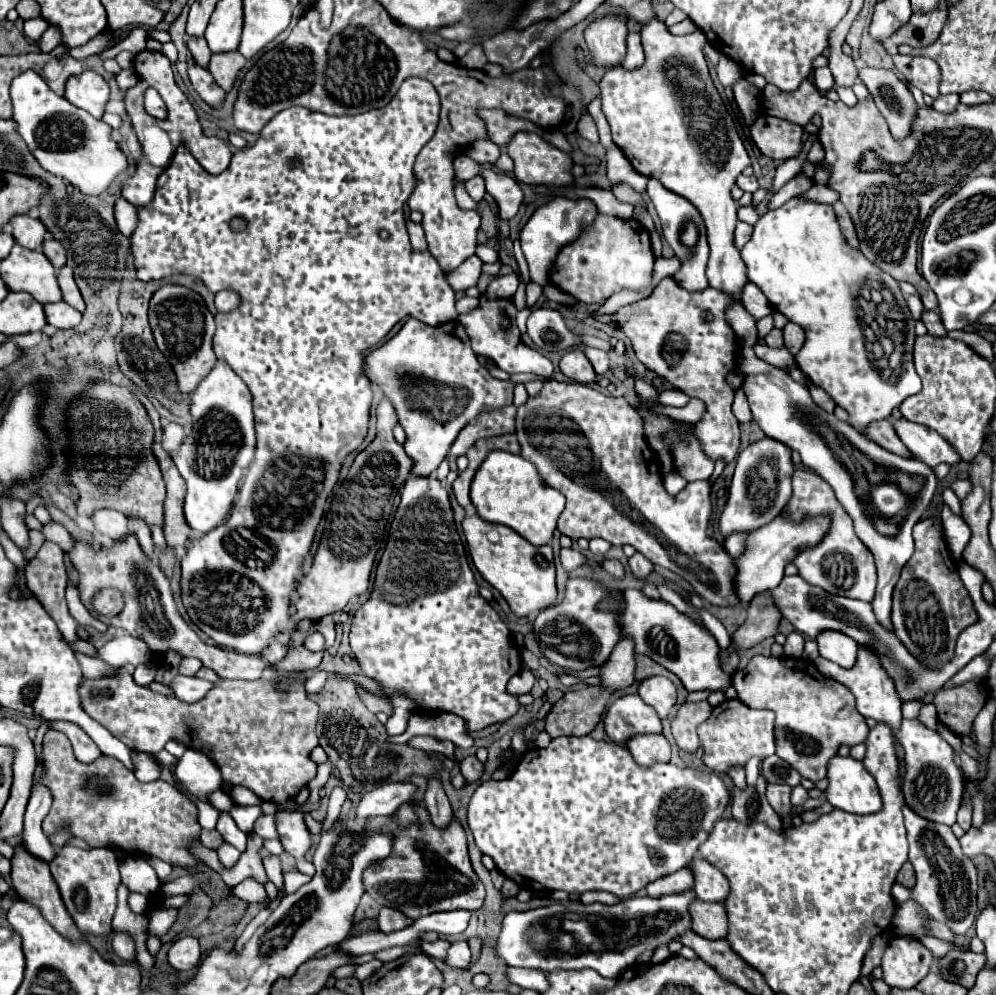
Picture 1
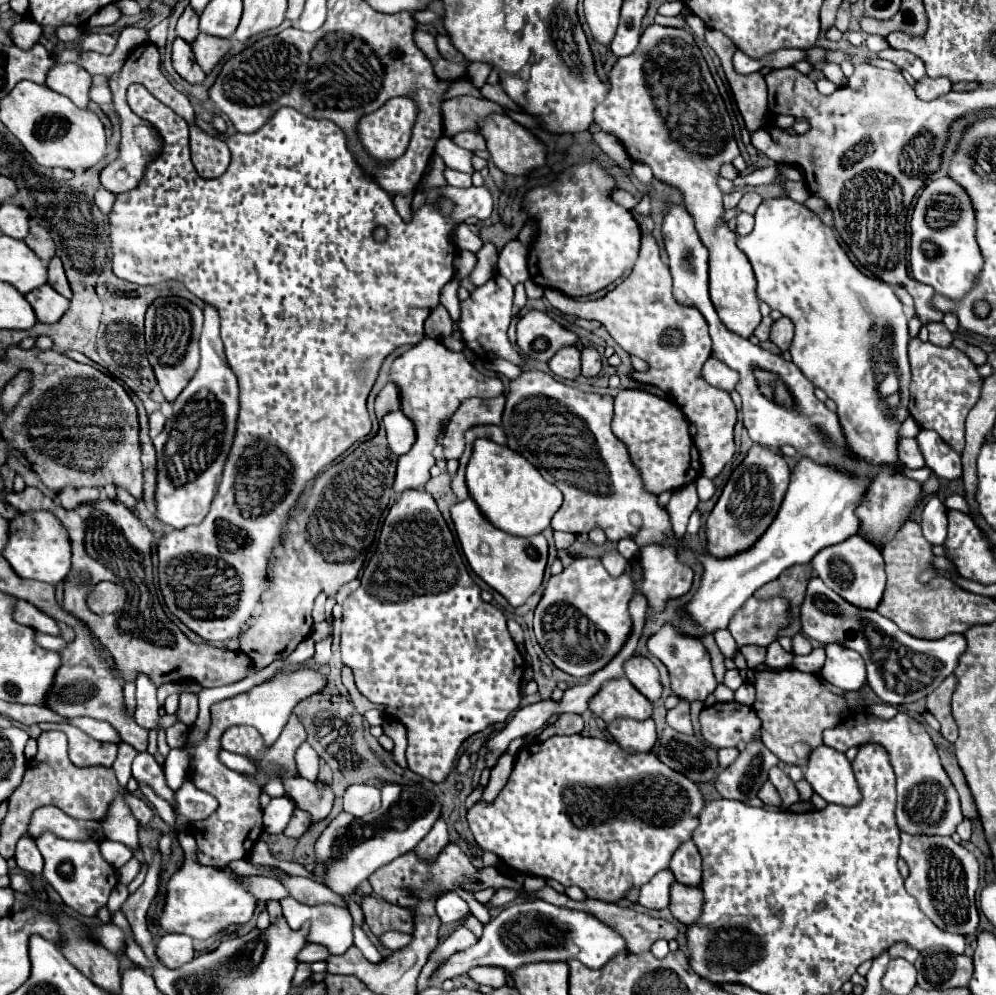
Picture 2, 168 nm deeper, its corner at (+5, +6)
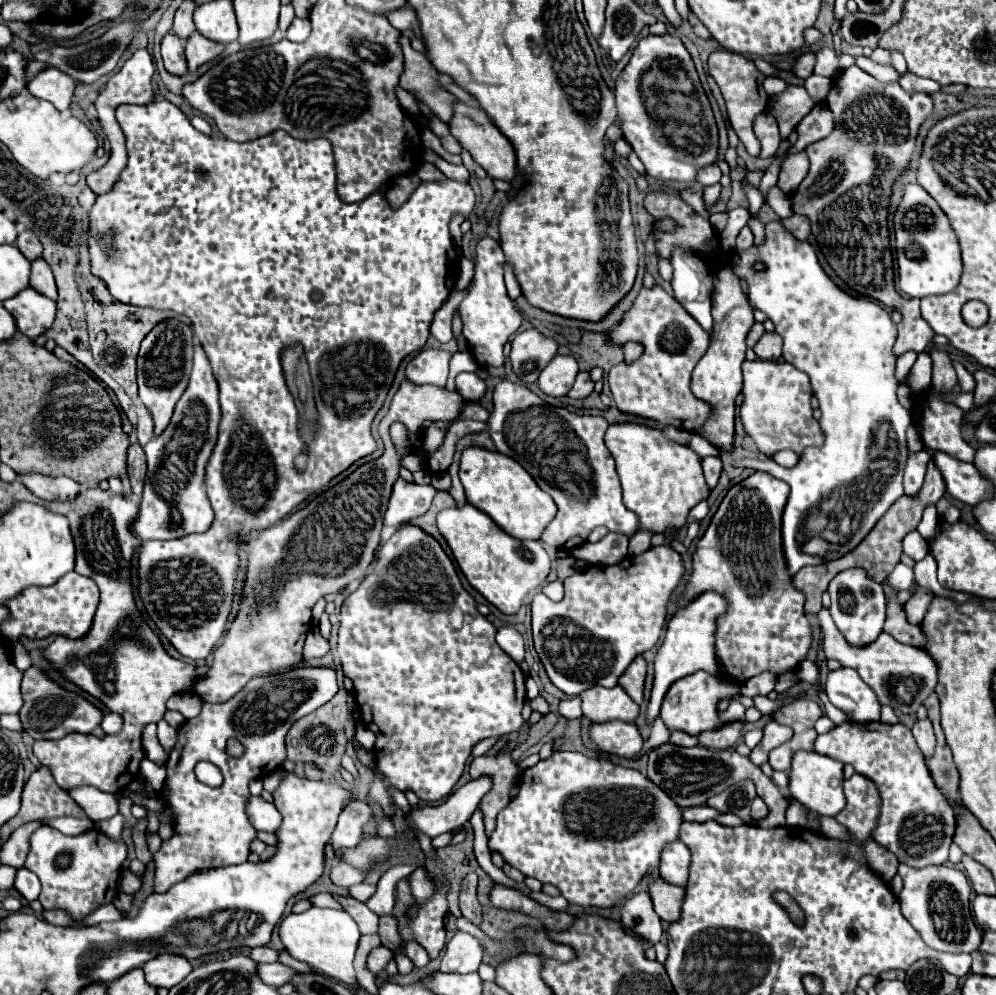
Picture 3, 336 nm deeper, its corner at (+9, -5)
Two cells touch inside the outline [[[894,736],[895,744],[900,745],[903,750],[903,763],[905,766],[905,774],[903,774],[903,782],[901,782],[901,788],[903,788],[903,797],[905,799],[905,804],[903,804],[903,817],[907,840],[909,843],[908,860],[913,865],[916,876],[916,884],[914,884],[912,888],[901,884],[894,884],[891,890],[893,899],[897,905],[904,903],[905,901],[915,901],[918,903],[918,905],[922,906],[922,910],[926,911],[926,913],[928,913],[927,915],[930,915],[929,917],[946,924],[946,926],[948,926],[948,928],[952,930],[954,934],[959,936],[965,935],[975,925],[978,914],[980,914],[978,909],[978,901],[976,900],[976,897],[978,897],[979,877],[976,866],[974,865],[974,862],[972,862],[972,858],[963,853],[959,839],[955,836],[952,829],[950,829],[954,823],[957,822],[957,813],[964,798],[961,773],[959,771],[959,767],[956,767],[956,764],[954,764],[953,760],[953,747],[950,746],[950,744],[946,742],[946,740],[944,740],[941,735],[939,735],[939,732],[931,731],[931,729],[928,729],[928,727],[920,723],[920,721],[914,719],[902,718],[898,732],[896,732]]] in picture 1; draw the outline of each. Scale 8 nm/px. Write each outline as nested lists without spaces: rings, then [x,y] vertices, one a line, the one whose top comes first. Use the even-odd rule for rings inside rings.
[[[902,718],[895,744],[903,750],[903,797],[905,804],[923,819],[952,827],[957,822],[957,813],[963,802],[963,781],[959,767],[953,760],[953,747],[939,732],[931,731],[918,720]]]
[[[903,804],[903,817],[907,840],[909,843],[908,860],[913,865],[916,884],[911,887],[906,887],[901,884],[894,884],[891,890],[893,899],[897,905],[905,901],[915,901],[922,906],[922,910],[930,915],[933,919],[946,924],[954,934],[965,935],[975,925],[975,921],[980,914],[978,909],[978,871],[972,858],[968,857],[962,851],[959,839],[953,833],[951,827],[942,824],[934,823],[933,821],[923,819],[911,811],[906,804]]]

